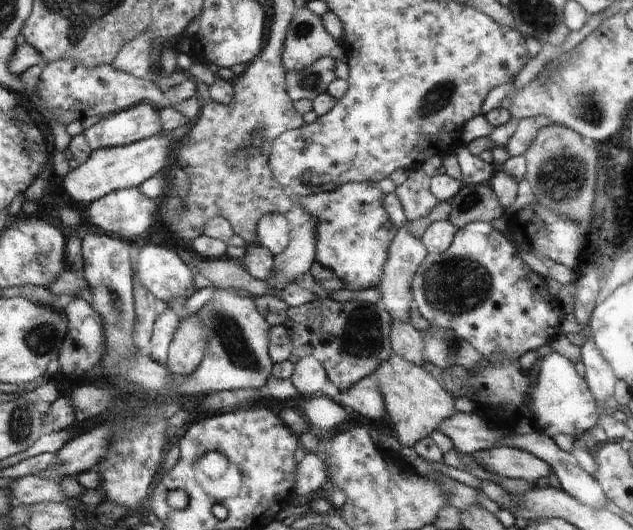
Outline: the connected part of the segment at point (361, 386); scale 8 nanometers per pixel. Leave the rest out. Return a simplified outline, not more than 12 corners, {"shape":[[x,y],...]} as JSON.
{"shape":[[373,375],[339,390],[327,377],[321,395],[371,420],[386,414]]}

